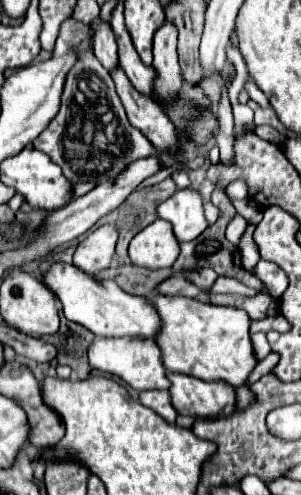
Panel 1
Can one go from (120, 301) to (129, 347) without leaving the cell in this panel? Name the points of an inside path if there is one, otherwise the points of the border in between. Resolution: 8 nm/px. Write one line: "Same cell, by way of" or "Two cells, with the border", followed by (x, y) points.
Two cells, with the border (96, 337), (103, 337), (106, 339), (117, 339), (124, 337), (156, 339)

